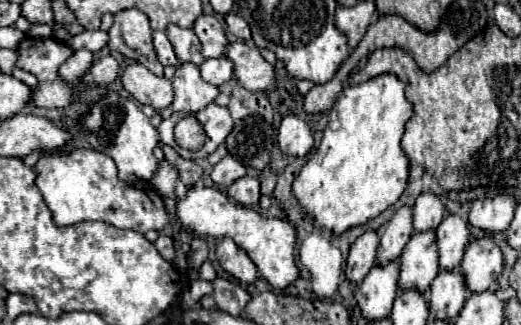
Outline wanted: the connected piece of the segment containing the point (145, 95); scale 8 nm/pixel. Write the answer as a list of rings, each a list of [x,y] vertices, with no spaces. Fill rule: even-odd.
[[[128,65],[122,73],[122,85],[138,103],[152,105],[158,111],[170,107],[174,101],[172,83],[154,75],[144,65]]]

